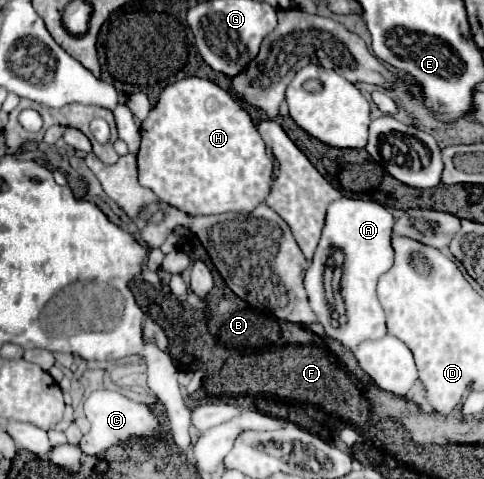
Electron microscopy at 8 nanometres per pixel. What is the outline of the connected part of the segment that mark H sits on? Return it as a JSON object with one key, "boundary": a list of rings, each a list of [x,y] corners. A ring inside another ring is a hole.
{"boundary":[[[185,77],[167,85],[157,105],[141,123],[141,147],[137,153],[139,183],[155,191],[155,195],[189,215],[213,213],[249,213],[265,203],[273,187],[273,159],[267,155],[265,143],[241,103],[225,89],[209,79]]]}

